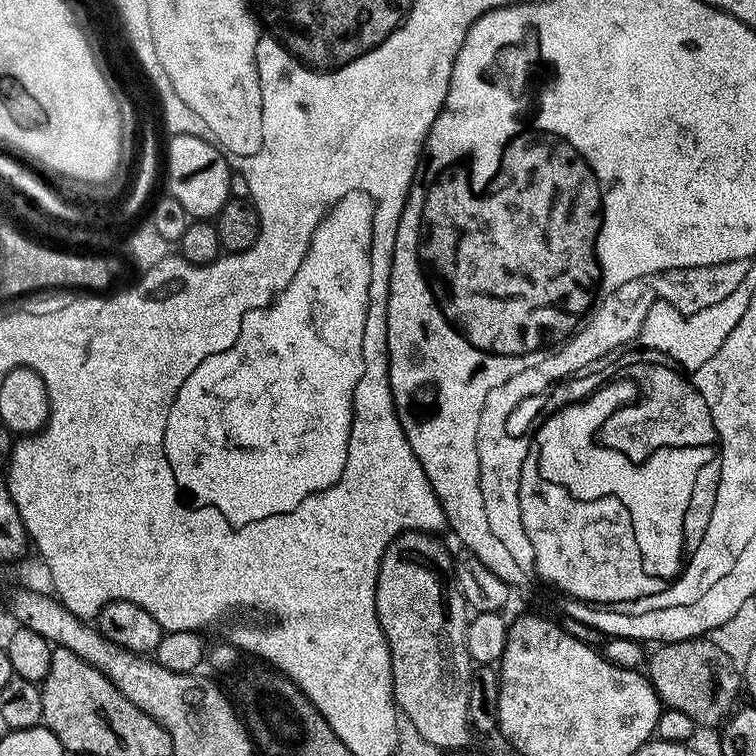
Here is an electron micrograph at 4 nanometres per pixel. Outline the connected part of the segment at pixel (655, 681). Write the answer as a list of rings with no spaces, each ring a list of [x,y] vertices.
[[[696,637],[669,641],[659,645],[655,653],[649,655],[646,664],[646,674],[659,696],[661,703],[667,707],[681,710],[695,720],[699,727],[719,727],[728,718],[737,705],[738,694],[742,692],[741,673],[737,670],[735,663],[727,654],[718,647],[709,637]]]

